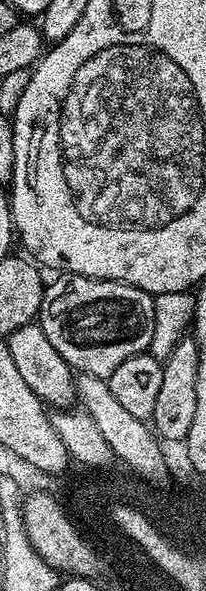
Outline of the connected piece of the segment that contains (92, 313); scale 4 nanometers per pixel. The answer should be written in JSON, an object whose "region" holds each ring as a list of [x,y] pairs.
{"region":[[[63,273],[54,283],[45,287],[42,296],[42,306],[38,309],[37,321],[42,327],[44,336],[48,336],[48,341],[52,344],[52,348],[56,348],[56,352],[60,352],[60,356],[64,356],[64,360],[70,366],[71,370],[78,374],[91,374],[97,378],[109,379],[112,372],[116,372],[116,368],[120,368],[120,364],[124,364],[124,360],[128,360],[137,354],[144,354],[149,351],[152,344],[152,331],[156,328],[156,308],[154,307],[154,295],[144,292],[135,286],[129,286],[123,282],[113,282],[112,280],[100,280],[99,278],[89,278],[83,274]]]}

